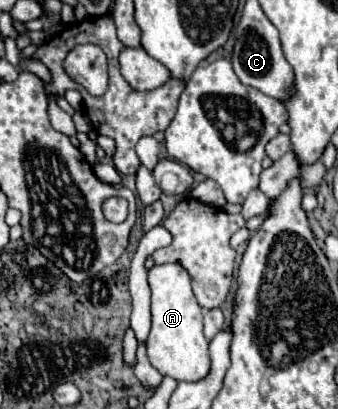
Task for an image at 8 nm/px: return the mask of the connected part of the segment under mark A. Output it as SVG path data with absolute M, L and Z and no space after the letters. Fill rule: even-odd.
M178 264L154 266L148 272L148 282L152 288L152 330L146 340L150 364L178 382L202 380L210 370L208 340L202 334L202 308L192 294L186 270Z

